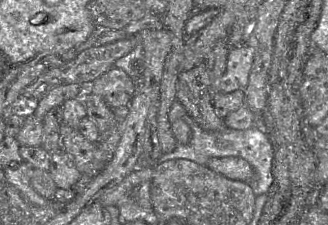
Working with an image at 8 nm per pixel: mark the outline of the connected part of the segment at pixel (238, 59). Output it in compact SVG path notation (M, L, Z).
M246 44L231 46L227 54L226 69L217 81L217 91L230 93L248 85L254 50Z

